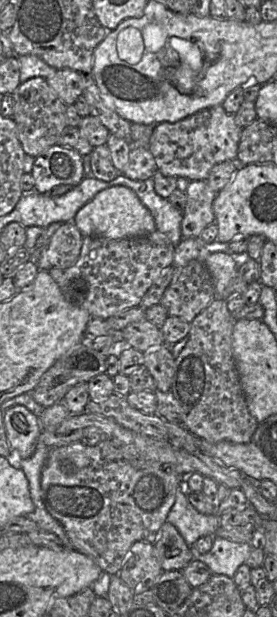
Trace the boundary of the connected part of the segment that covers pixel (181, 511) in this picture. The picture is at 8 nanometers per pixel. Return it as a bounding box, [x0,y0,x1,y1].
[167,479,219,546]

